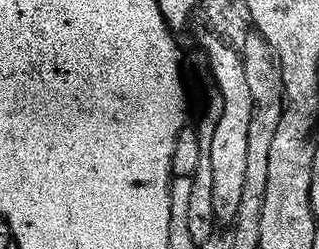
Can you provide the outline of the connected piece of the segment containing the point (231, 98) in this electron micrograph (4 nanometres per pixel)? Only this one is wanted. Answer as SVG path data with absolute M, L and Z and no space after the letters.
M211 37L206 46L206 58L214 73L216 92L224 100L224 112L220 124L216 124L216 136L212 136L212 200L219 223L233 223L240 212L244 197L244 180L248 165L248 128L252 128L254 101L248 88L248 76L244 76L244 64L239 51L219 37Z

